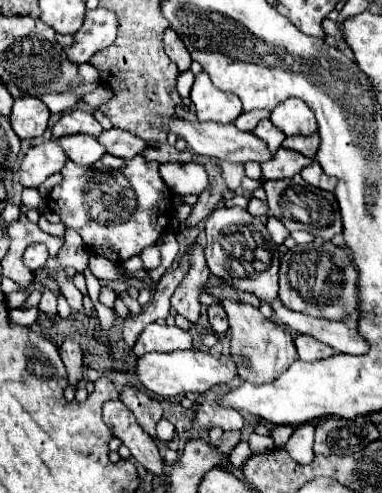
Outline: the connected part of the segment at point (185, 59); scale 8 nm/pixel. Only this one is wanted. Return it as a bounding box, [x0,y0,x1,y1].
[163,27,191,71]

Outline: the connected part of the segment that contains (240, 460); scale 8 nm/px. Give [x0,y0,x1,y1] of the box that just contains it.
[229,441,251,467]

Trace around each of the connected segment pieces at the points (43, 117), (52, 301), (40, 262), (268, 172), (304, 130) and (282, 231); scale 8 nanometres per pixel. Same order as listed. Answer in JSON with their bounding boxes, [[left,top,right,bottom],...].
[[11,97,49,139],[39,289,57,317],[23,243,49,271],[261,149,313,179],[271,97,317,135],[267,215,289,245]]

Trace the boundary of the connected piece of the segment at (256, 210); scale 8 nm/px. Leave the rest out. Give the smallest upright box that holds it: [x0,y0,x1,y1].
[247,197,269,219]

